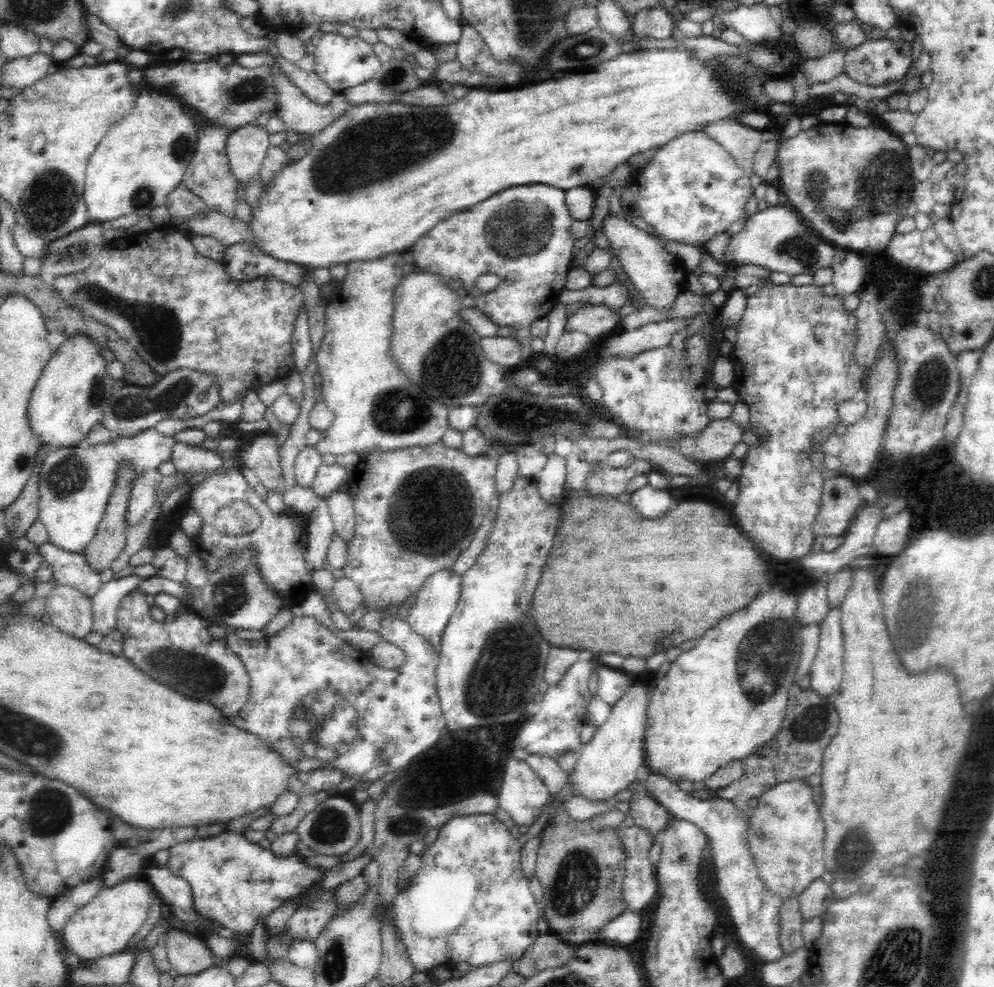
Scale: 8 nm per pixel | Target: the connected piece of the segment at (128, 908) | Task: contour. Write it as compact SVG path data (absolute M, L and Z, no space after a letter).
M128 880L116 886L104 887L83 908L70 916L62 930L65 944L82 960L94 960L100 956L122 951L126 943L146 922L149 903L156 894L146 880Z

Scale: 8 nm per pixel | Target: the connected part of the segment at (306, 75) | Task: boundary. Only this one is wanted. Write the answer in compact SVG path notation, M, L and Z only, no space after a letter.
M284 62L281 70L300 91L316 104L328 104L338 93L328 87L328 84L321 80L315 70L312 72L305 71L291 62Z

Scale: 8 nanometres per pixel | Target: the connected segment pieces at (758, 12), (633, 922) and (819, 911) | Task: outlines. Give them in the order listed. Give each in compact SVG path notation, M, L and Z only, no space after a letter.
M755 3L748 7L739 4L736 9L723 12L723 25L738 31L747 42L775 42L783 34L770 15L768 5Z
M627 909L622 915L608 922L600 930L600 938L608 944L618 944L618 947L626 947L628 944L636 942L638 936L642 934L643 919L642 914Z
M822 877L813 880L797 897L801 914L806 921L821 916L835 899L832 887Z

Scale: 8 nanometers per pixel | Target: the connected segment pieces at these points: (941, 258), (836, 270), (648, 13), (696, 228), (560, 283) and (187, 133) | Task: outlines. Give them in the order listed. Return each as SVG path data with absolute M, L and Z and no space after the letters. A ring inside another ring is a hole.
M933 226L921 232L921 241L923 256L918 268L922 272L928 275L938 274L938 272L950 270L959 261L957 256L946 248Z
M840 248L830 267L833 270L831 284L836 287L837 298L843 299L862 290L866 268L856 251L850 252Z
M662 7L644 8L631 16L634 34L646 39L670 39L672 25L669 11Z
M688 132L688 134L682 134L682 136L674 138L672 142L668 142L666 146L662 146L660 150L656 150L656 153L648 164L646 164L641 170L634 172L633 178L626 188L630 189L632 195L634 195L634 208L638 209L640 217L656 230L657 234L654 237L657 236L656 239L658 239L660 244L662 244L661 240L676 240L676 242L682 242L682 244L704 245L716 234L726 231L730 224L744 216L746 202L748 202L748 198L753 194L752 184L750 183L750 174L748 174L743 168L740 168L736 164L734 158L732 158L732 155L727 150L724 150L724 147L720 146L718 142L714 142L710 136L706 136L705 132Z
M552 185L512 186L462 212L450 214L448 218L438 222L438 226L432 226L408 250L412 253L412 263L416 270L442 275L446 279L461 280L462 287L476 300L476 308L486 314L490 322L494 322L499 328L510 326L514 329L512 337L521 342L523 366L533 356L532 323L546 317L560 302L559 295L565 290L575 241L571 233L571 222L572 217L565 201L565 190L552 188ZM488 272L496 274L500 282L492 292L484 293L476 289L476 280Z
M140 90L126 118L114 124L89 158L84 202L91 222L107 224L115 218L132 213L146 214L164 205L170 192L183 182L197 142L194 118L172 93Z

